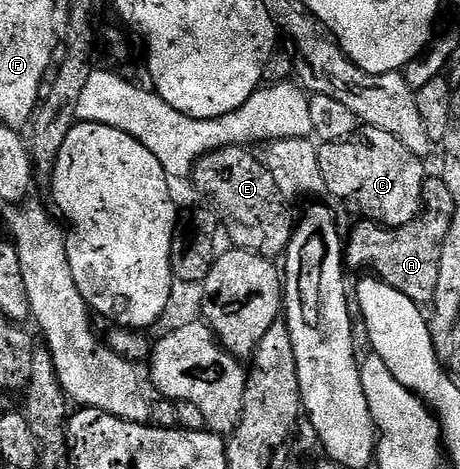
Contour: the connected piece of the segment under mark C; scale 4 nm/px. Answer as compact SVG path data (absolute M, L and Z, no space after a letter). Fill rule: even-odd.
M367 127L355 138L350 138L335 146L319 151L321 185L336 200L356 202L362 216L376 222L385 222L390 226L406 226L421 213L422 192L424 190L425 161L410 152L396 137L381 129Z

